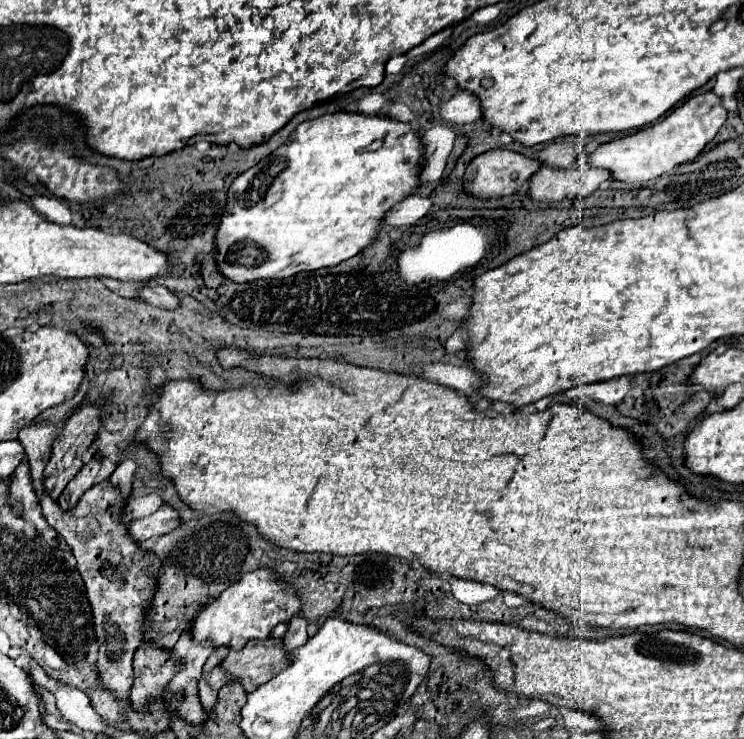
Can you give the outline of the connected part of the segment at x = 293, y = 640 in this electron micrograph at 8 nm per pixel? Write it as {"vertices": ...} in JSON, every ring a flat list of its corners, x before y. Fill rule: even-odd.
{"vertices":[[300,615,292,617,288,621,288,633,284,635,284,647,292,651,304,645,308,641,308,627,310,627,310,621,306,617,300,617]]}

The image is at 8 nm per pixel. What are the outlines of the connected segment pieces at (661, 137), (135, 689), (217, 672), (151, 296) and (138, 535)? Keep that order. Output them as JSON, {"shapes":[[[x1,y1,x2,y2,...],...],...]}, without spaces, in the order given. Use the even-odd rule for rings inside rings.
{"shapes":[[[714,91,694,95,672,109,664,119,658,119,656,123,646,125,630,135,600,145,590,155,588,165,610,169,620,181,648,181,680,163,692,161,716,137,726,117,728,111,722,105,722,97,718,97]],[[148,641,134,653,134,685,130,691,130,703,134,711,148,711,152,699,156,699,168,681,180,671,180,661,172,659,172,651]],[[218,665,218,667,214,667,214,669,210,671,210,675,208,675,208,685,218,691,218,689,226,684,226,681,230,681,230,679,232,679,232,675,230,675,222,665]],[[146,283,142,289,140,289,140,299,144,299,146,303,150,305,156,305,156,307,162,307,162,309,178,309,180,307,180,299,166,287,158,285,158,283]],[[164,503,156,513,144,517,144,519,136,519,130,523,130,533,132,537,138,541,138,543,144,543,152,537,158,537,158,535,164,535,164,533,170,533,172,529,176,529,180,525,180,515,178,511]]]}

